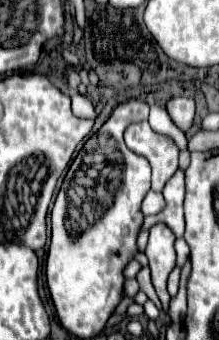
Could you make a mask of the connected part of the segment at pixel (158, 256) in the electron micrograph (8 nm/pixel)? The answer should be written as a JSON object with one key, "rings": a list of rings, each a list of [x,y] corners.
{"rings":[[[156,223],[150,229],[150,239],[148,239],[148,247],[146,247],[148,265],[152,271],[152,285],[162,301],[164,311],[168,309],[168,303],[170,303],[170,295],[166,291],[166,279],[176,265],[174,241],[176,241],[176,237],[170,231],[170,227],[164,223]]]}

